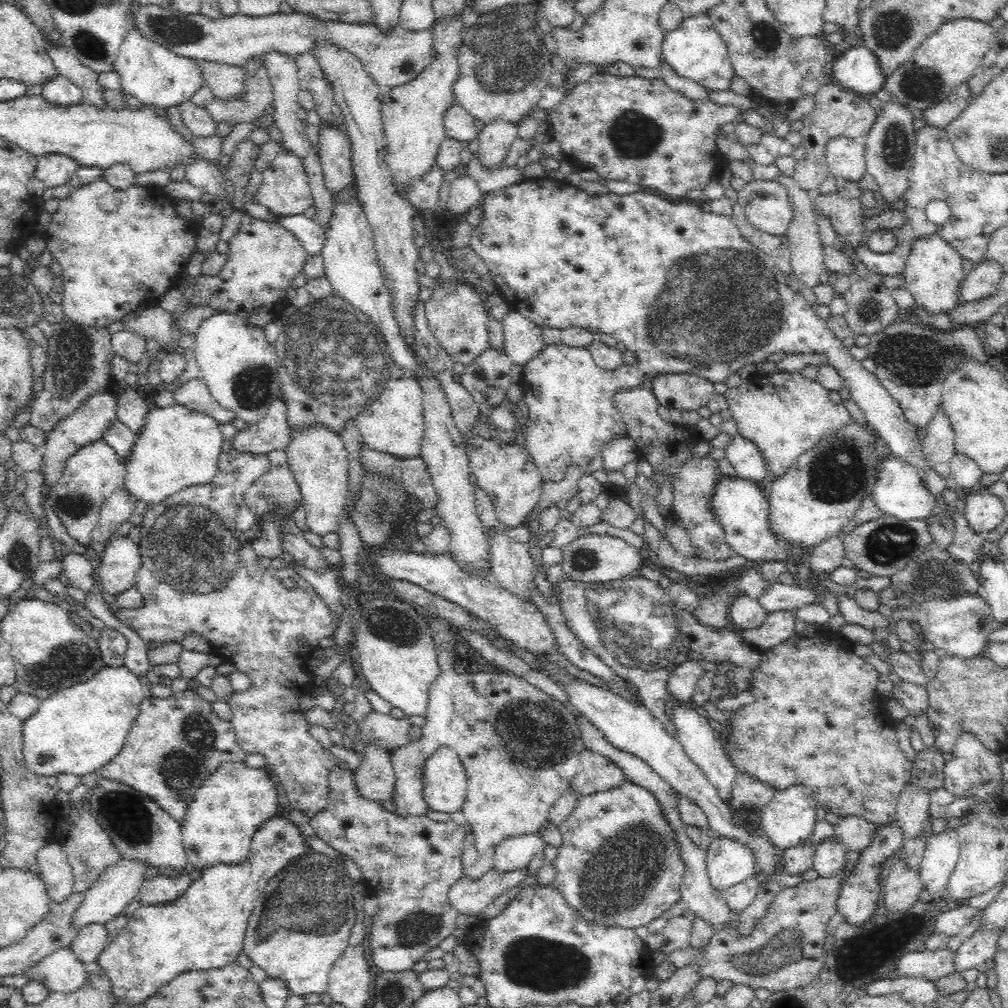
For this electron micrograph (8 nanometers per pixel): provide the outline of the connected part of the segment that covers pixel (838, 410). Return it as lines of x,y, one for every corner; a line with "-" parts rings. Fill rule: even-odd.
779,369
767,378
754,375
752,378
742,381
737,387
729,388
724,396
732,420
737,425
737,434
758,445
758,448
764,453
764,457
767,458
771,480
780,478
788,472
797,458
803,452
811,449
824,433
837,429
851,419
844,403
832,402
828,397
828,390
822,387
817,380
812,381
803,375
802,369
793,372

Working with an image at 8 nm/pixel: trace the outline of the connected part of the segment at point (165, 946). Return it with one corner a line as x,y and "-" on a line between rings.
272,816
260,824
253,834
251,847
240,864
216,864
204,869
202,875
192,880
188,888
173,901
166,904
142,906
127,917
124,928
116,936
115,942
100,954
98,964
107,970
117,1000
127,1000
129,1004
142,1004
158,988
174,980
178,974
191,971
206,971
223,968
236,962
242,952
245,930
254,904
264,892
274,876
304,854
312,854
310,844
300,832
300,828
284,816

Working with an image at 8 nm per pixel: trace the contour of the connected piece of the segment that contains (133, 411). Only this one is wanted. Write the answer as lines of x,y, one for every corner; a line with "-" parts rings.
115,383
113,390
119,397
116,412
119,421
125,424
132,434
140,436
140,432
146,424
146,414
148,414
146,401
138,394
137,387

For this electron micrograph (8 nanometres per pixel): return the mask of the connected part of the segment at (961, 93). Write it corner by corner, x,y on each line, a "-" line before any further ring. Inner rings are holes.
964,82
956,86
938,104
925,108
922,111
922,118
927,126
945,130
954,120
961,116
971,102
967,83

